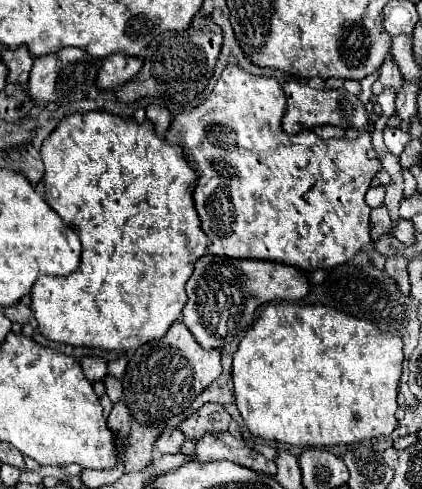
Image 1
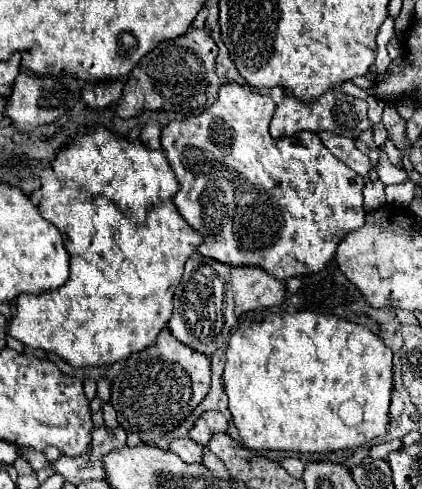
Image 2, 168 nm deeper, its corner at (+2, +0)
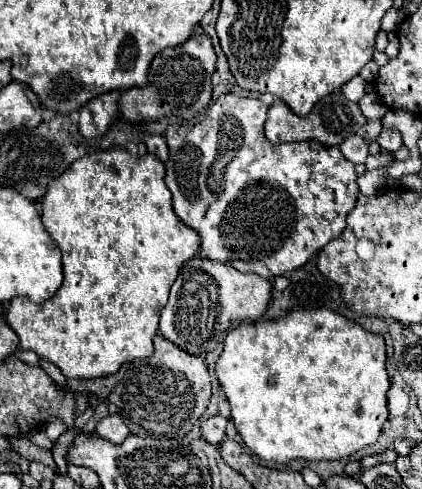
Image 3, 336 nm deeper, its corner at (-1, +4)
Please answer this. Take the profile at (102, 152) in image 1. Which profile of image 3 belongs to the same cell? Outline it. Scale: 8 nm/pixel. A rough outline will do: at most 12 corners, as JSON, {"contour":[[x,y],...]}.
{"contour":[[113,147],[47,185],[65,279],[11,301],[67,379],[153,355],[199,237],[157,157]]}

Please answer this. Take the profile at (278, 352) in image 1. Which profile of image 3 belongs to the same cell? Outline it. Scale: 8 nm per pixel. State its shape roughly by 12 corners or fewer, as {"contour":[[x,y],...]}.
{"contour":[[331,309],[227,333],[215,375],[267,463],[387,421],[385,341]]}

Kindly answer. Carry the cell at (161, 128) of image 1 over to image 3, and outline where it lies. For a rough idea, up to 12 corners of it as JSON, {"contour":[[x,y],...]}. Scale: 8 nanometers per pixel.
{"contour":[[149,135],[145,139],[147,151],[167,161],[167,143],[161,135]]}

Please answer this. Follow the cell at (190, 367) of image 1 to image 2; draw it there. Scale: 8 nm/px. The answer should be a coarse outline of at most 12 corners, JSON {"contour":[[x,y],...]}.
{"contour":[[168,327],[112,381],[118,425],[154,445],[206,397],[210,359]]}

